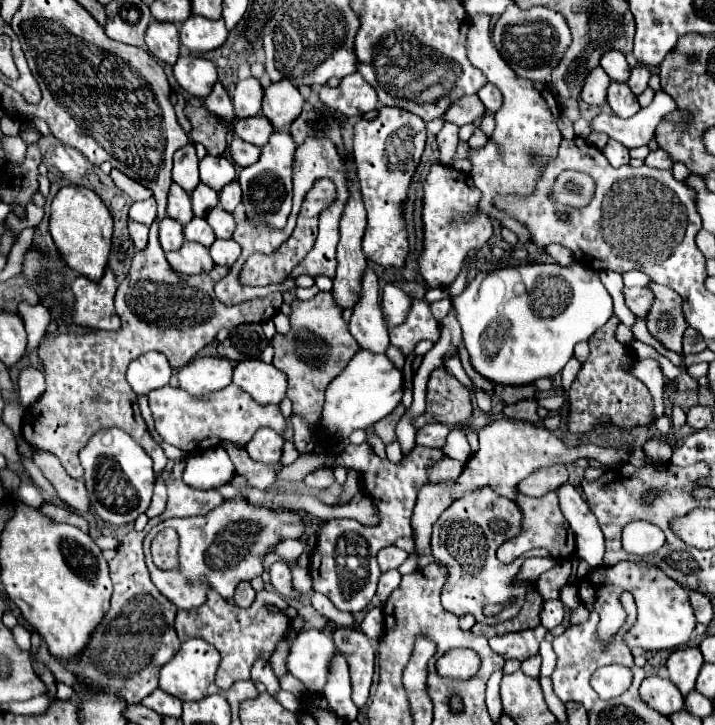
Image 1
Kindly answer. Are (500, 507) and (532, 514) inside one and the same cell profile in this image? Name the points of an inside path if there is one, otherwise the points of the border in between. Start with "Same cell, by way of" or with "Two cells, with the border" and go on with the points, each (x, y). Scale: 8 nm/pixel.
Two cells, with the border (515, 501), (518, 503), (518, 508), (522, 511), (522, 533), (518, 537), (503, 543), (499, 548)

